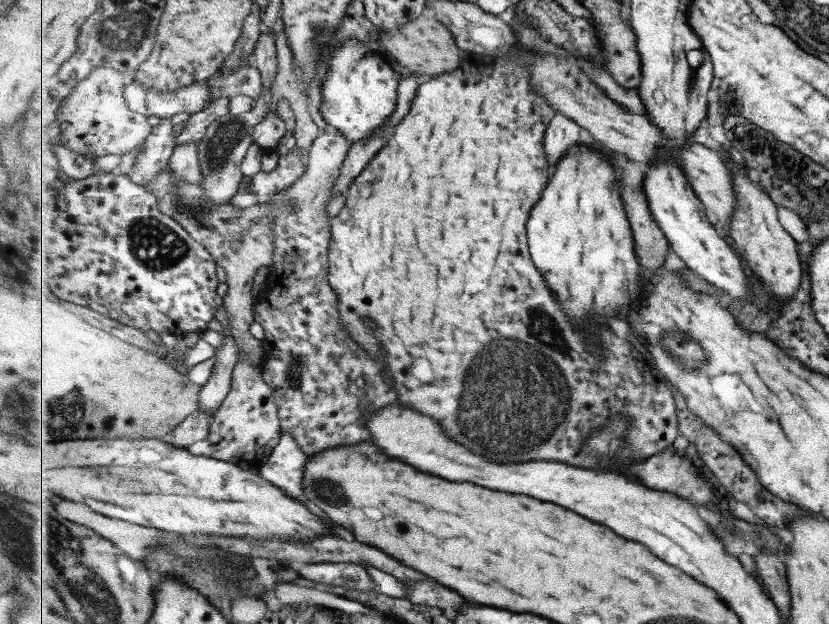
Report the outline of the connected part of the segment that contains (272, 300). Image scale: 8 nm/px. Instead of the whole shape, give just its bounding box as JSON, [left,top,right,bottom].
[255,125,399,455]

